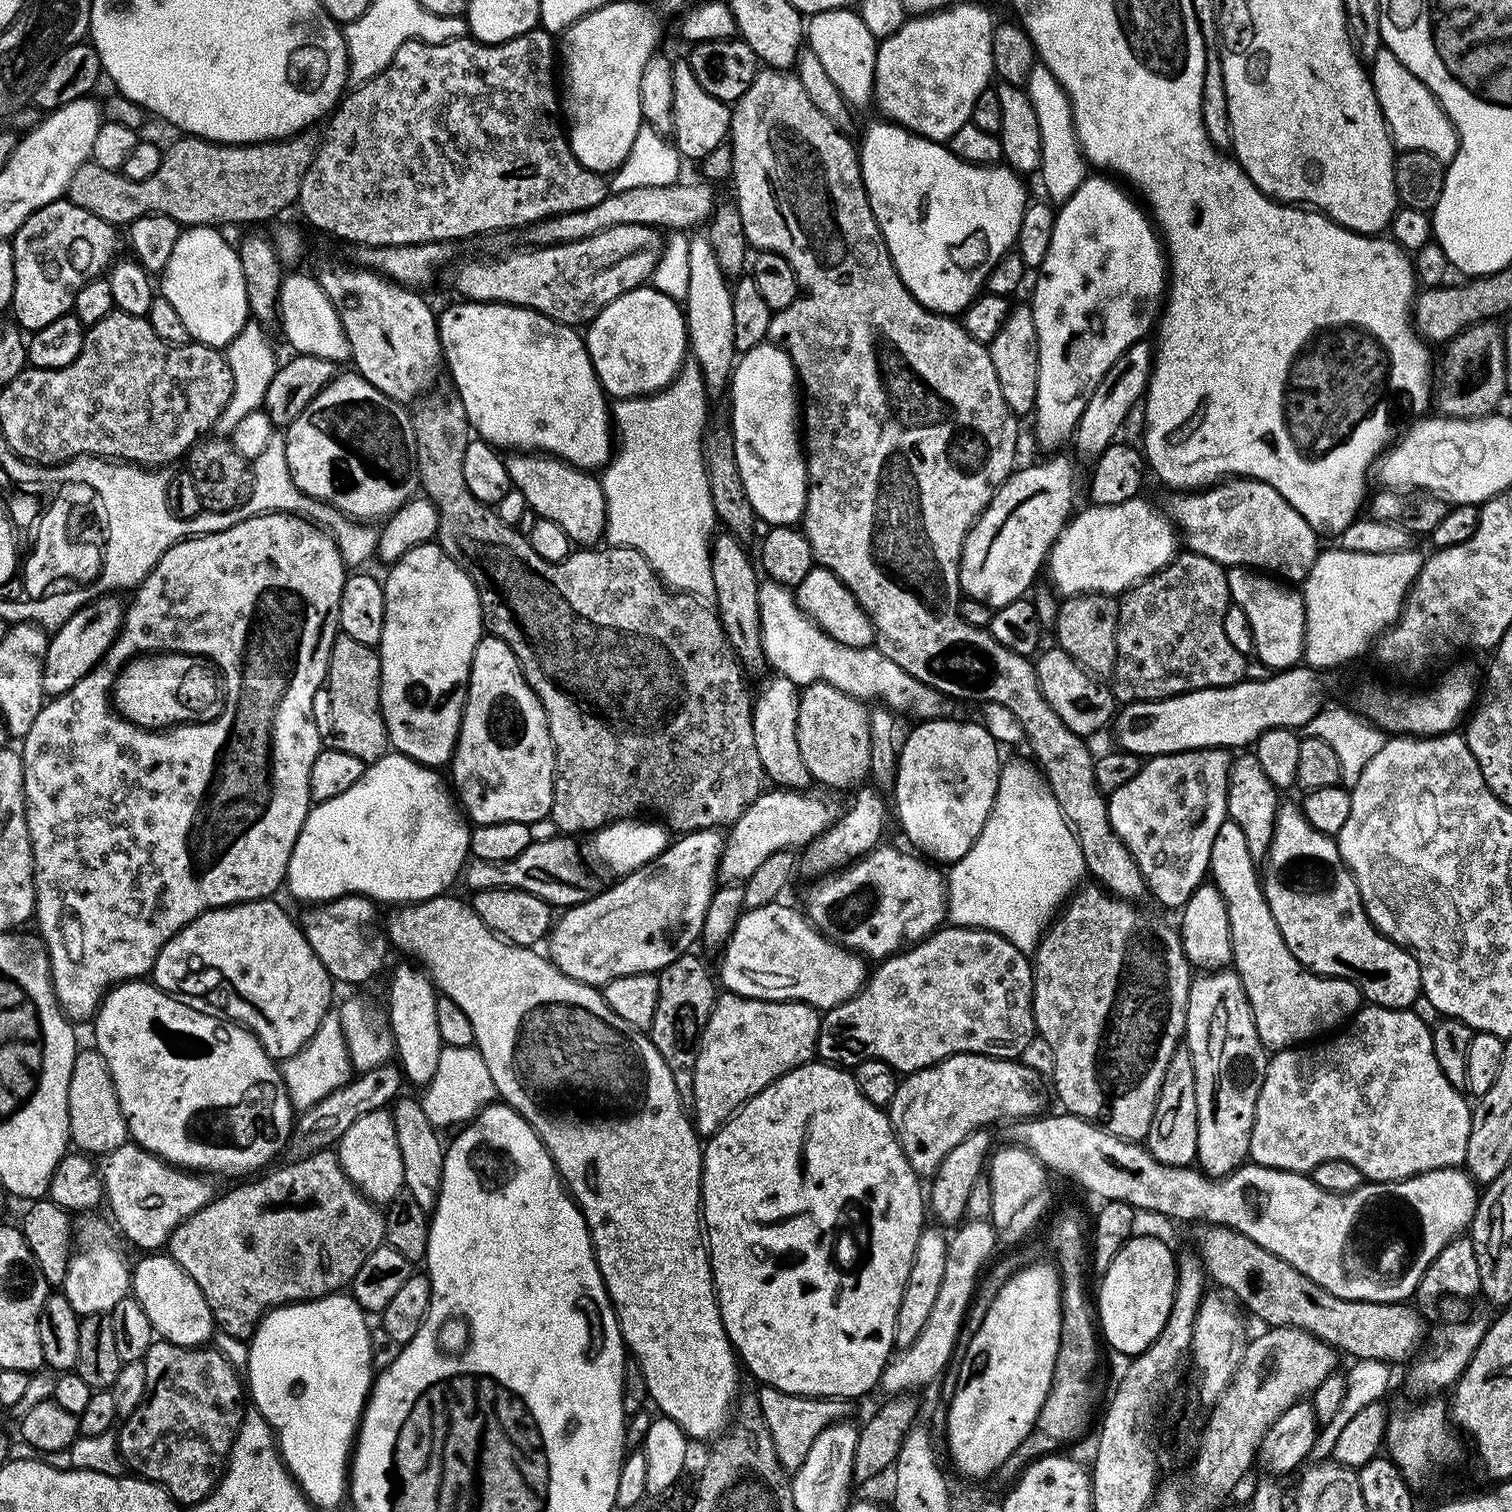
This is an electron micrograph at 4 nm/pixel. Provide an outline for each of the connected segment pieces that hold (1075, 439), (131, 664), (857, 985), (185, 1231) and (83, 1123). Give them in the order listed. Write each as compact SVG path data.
M1147 339L1131 344L1123 354L1102 374L1102 382L1094 386L1094 394L1090 394L1090 402L1086 402L1086 410L1082 410L1076 430L1070 437L1070 444L1076 447L1076 452L1082 459L1095 462L1108 449L1120 432L1124 419L1132 412L1132 407L1141 403L1148 390L1148 380L1152 377L1152 357L1154 348Z
M185 652L145 654L129 660L116 676L116 685L110 693L113 705L124 719L140 728L163 730L177 724L205 724L216 720L224 709L224 693L218 672L202 656L187 656Z
M784 903L767 904L741 912L740 921L722 948L724 957L720 960L719 983L739 996L749 996L755 1000L800 1000L821 1010L838 1006L860 993L866 983L865 961L850 949L826 939L817 928L813 928L803 911L795 912Z
M335 1151L315 1152L309 1156L293 1159L291 1162L293 1164L288 1164L285 1168L273 1167L265 1171L263 1175L256 1178L261 1180L256 1180L253 1184L240 1184L237 1188L230 1189L225 1196L217 1195L206 1206L202 1206L202 1210L190 1214L190 1218L183 1220L172 1232L166 1245L167 1255L171 1256L172 1261L196 1283L198 1290L202 1290L212 1311L215 1327L219 1331L221 1328L226 1337L233 1340L247 1341L256 1331L256 1325L259 1324L260 1319L273 1308L281 1308L284 1304L302 1304L305 1300L320 1300L323 1296L343 1293L351 1285L354 1274L358 1274L362 1262L366 1262L366 1258L370 1258L370 1254L374 1254L374 1250L378 1250L384 1243L386 1226L383 1211L356 1188L354 1182L350 1182L350 1178L342 1170L340 1157Z
M95 1046L81 1047L74 1058L74 1070L70 1070L68 1117L71 1143L85 1154L113 1152L118 1146L129 1143L128 1123L122 1114L106 1058L102 1058Z

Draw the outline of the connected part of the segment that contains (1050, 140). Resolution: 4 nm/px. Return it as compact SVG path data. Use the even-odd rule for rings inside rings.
M1037 66L1032 69L1026 85L1030 102L1034 106L1034 114L1038 114L1038 130L1042 130L1042 162L1038 169L1038 177L1044 183L1044 192L1053 205L1059 206L1069 200L1082 186L1089 175L1090 168L1080 151L1080 143L1074 130L1072 107L1064 88L1054 78L1048 68Z

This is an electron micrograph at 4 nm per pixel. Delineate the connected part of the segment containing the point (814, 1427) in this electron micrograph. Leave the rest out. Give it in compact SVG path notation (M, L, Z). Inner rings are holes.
M767 1386L761 1387L758 1395L766 1426L770 1430L770 1438L774 1438L774 1450L778 1450L778 1462L789 1474L795 1473L802 1466L814 1438L818 1437L822 1430L836 1421L843 1421L848 1416L849 1401L844 1398L795 1396Z

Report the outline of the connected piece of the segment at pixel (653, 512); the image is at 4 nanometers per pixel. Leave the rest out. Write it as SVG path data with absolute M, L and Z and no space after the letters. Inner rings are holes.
M690 358L662 391L647 396L615 399L610 415L619 444L615 456L603 469L600 478L606 498L607 543L638 550L648 559L650 566L669 589L686 592L697 598L714 597L714 578L711 577L709 554L714 534L711 529L718 522L709 494L704 462L704 433L708 426L706 398L708 391L700 364Z

